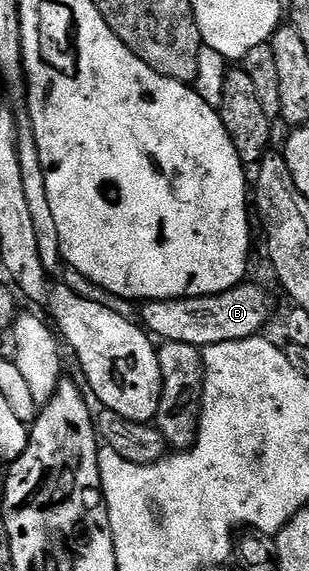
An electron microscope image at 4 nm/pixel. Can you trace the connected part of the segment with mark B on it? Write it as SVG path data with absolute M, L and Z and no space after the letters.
M241 283L205 297L183 297L173 301L149 301L143 306L139 320L153 338L161 342L190 343L197 347L214 343L230 343L257 336L272 313L268 293L256 285Z

